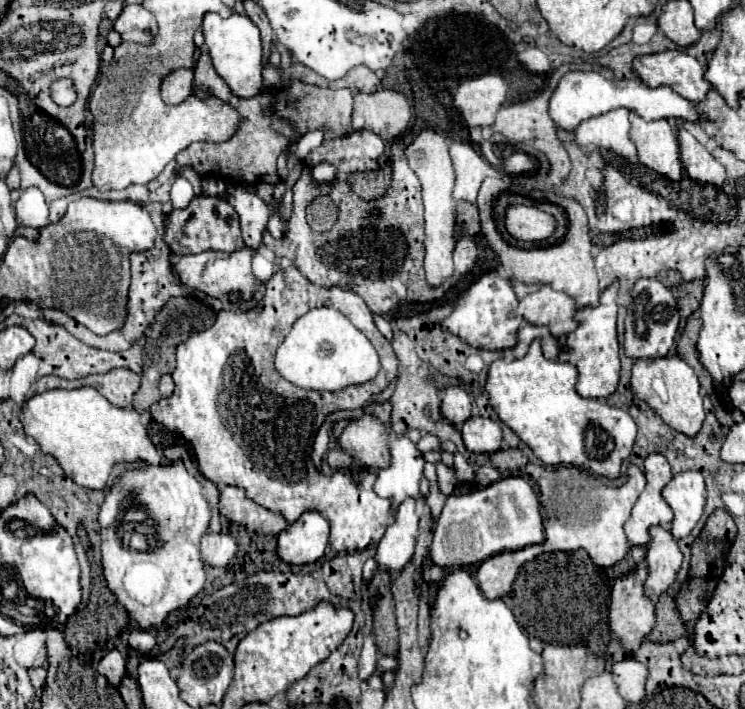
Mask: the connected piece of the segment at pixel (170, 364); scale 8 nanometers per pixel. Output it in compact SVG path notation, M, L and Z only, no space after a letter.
M178 296L178 298L170 298L162 310L158 312L154 324L150 326L150 334L146 336L146 352L144 352L144 374L142 374L142 384L138 388L138 392L134 394L134 410L136 412L146 412L154 402L160 400L160 392L158 392L158 380L162 374L172 374L174 370L174 354L176 354L176 346L186 340L196 328L194 324L200 324L200 330L204 330L206 326L210 326L214 322L214 314L196 302L194 298L186 298L186 296Z

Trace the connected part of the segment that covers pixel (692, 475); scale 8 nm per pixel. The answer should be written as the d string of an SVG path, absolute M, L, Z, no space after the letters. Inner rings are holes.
M680 472L662 490L662 496L674 510L670 530L672 536L676 540L688 536L704 512L706 504L704 476L700 472Z

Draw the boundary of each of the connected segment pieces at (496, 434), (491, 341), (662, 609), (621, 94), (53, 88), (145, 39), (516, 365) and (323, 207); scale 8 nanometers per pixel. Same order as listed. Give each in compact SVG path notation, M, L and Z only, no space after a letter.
M478 416L478 418L470 418L464 422L462 438L464 438L464 444L470 452L490 454L490 452L500 450L502 430L500 430L498 422Z
M486 272L476 284L470 286L470 290L462 294L462 298L458 298L454 312L442 320L442 328L454 332L456 336L462 336L462 340L480 350L514 348L518 342L516 332L524 320L516 314L516 306L518 298L512 282L506 278L498 278L494 272Z
M662 594L658 598L658 624L650 632L650 640L654 642L672 642L686 632L676 602L670 594Z
M594 70L566 72L550 98L548 112L558 128L562 128L566 132L574 132L580 122L606 114L618 106L638 112L644 120L658 120L658 118L676 118L676 120L686 120L686 122L706 120L706 114L702 114L694 102L678 96L672 88L666 88L666 86L650 88L650 86L642 84L640 80L626 80L626 78L624 80L606 80L600 72L594 72Z
M58 78L50 84L50 98L66 108L66 106L72 106L74 100L76 100L76 90L74 90L74 82L72 78Z
M126 4L118 20L114 22L114 30L122 36L122 40L150 44L150 40L154 40L158 32L158 26L154 16L144 6Z
M540 340L530 344L524 358L492 362L486 392L498 418L510 426L522 442L548 466L586 468L610 480L620 476L622 464L630 458L638 434L636 422L624 408L608 406L606 400L584 398L576 392L578 368L570 362L544 358Z
M318 196L308 208L308 224L314 230L330 230L334 226L334 220L338 218L338 208L332 204L328 196Z

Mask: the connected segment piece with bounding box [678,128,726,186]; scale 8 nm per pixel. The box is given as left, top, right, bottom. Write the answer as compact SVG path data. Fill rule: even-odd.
M680 128L678 142L680 142L680 160L688 176L696 182L722 186L722 182L726 180L724 166L688 130Z

